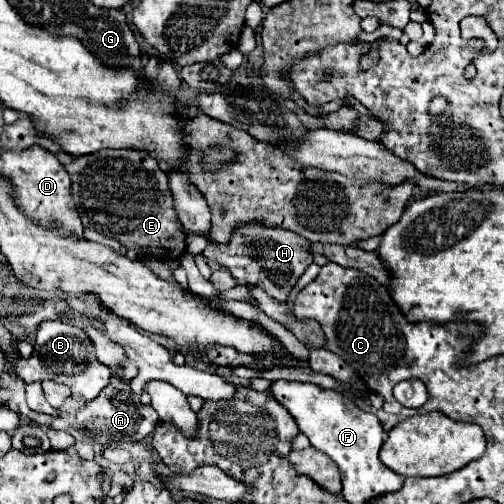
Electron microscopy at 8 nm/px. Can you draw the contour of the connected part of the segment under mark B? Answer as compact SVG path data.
M44 321L44 323L40 323L38 335L36 335L34 353L32 353L30 359L22 359L20 361L18 377L24 383L34 383L34 381L42 383L46 379L62 383L62 385L70 387L70 391L72 391L70 397L74 401L78 401L78 403L94 401L96 395L112 379L110 369L106 365L102 365L94 357L94 345L92 345L90 337L80 327L74 327L74 325L68 325L68 323L60 323L60 321Z

